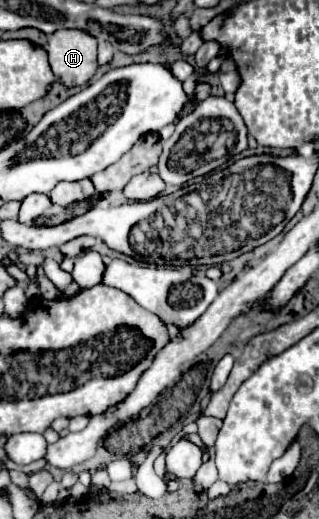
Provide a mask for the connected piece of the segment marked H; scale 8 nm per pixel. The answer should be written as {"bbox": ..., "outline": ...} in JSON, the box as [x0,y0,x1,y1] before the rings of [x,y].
{"bbox":[47,29,97,87],"outline":[[[59,29],[47,45],[49,65],[67,87],[85,85],[97,71],[97,41],[83,29]]]}

